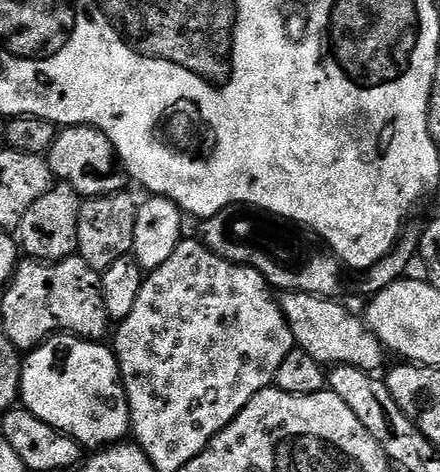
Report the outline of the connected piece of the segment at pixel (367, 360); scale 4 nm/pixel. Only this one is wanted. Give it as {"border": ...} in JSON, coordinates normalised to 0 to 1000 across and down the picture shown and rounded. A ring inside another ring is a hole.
{"border":[[[645,614],[632,625],[634,650],[657,686],[657,695],[670,714],[670,729],[677,739],[702,746],[711,763],[757,775],[800,775],[820,780],[836,788],[861,788],[873,782],[870,754],[875,739],[857,720],[852,706],[834,697],[832,680],[807,665],[795,665],[780,648],[768,648],[768,638],[748,631],[725,631],[718,623],[695,623],[682,614]]]}

